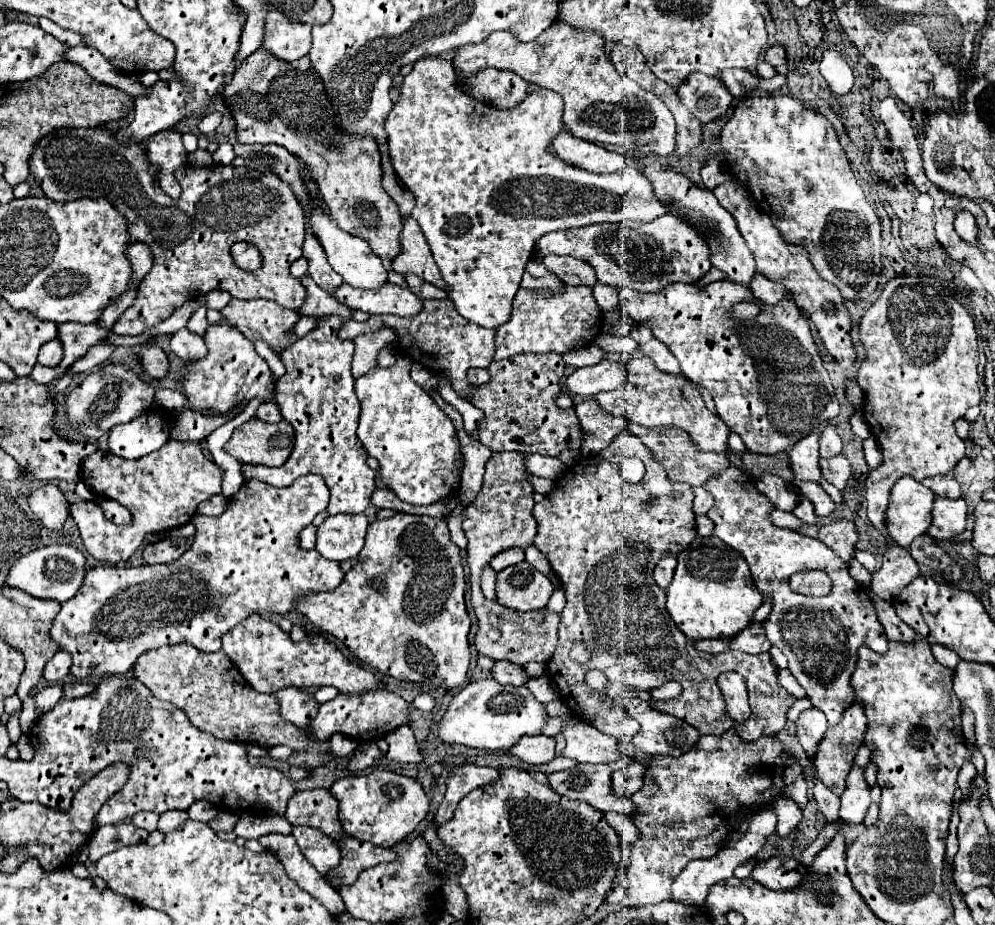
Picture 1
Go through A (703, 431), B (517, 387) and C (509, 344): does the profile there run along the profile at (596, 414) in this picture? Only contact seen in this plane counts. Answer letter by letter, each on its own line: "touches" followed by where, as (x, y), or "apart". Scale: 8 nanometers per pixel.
A: touches (610, 412)
B: touches (581, 427)
C: apart

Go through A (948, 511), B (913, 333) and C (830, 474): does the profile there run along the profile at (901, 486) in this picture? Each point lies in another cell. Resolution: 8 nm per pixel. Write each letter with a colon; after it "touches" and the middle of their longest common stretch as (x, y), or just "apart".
A: touches (930, 514)
B: touches (887, 509)
C: apart

